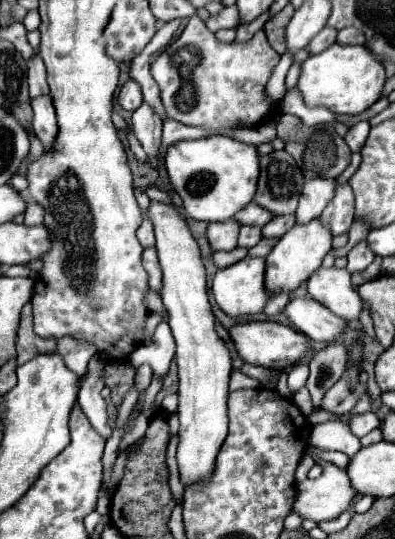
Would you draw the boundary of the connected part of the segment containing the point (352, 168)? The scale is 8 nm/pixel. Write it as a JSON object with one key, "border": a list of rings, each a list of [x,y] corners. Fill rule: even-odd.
{"border":[[[352,153],[352,161],[350,161],[350,165],[348,165],[346,171],[338,177],[338,185],[340,185],[340,183],[346,183],[346,181],[356,173],[358,165],[360,165],[360,153]]]}

